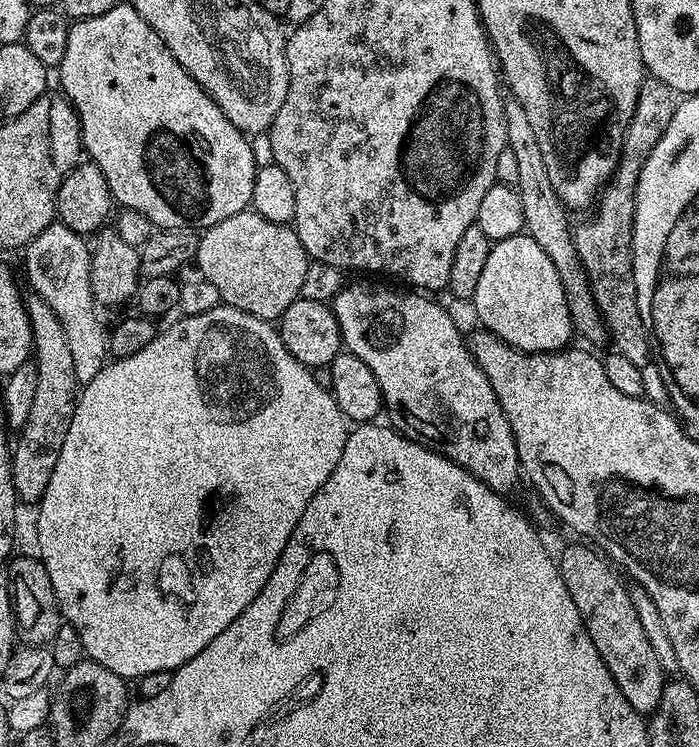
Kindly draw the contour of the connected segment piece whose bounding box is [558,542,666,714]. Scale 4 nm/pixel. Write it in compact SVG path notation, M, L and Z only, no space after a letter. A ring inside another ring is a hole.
M584 542L576 543L580 544L570 545L561 556L558 556L562 582L566 582L566 590L570 590L570 598L574 598L574 606L578 606L578 614L586 630L598 654L602 654L602 662L606 662L606 670L610 670L614 682L618 682L618 690L622 690L626 702L630 702L630 706L634 706L634 710L638 713L651 714L656 711L666 683L664 668L660 665L660 656L656 653L647 630L644 629L643 618L636 613L636 604L632 601L627 586L620 581L621 573L595 547Z

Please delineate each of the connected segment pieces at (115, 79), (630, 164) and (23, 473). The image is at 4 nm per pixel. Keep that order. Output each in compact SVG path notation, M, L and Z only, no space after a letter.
M119 2L112 10L107 10L97 17L86 17L77 19L69 27L66 38L66 58L62 58L58 69L60 84L63 95L67 96L76 109L80 118L80 139L85 153L90 155L91 163L100 167L106 182L112 191L113 201L121 209L129 208L138 210L138 214L146 214L149 223L161 228L189 228L192 230L203 230L213 228L218 222L230 218L234 214L245 211L251 205L252 191L254 190L254 178L256 177L256 163L249 137L243 132L239 132L226 118L226 114L213 101L212 95L203 88L180 63L174 54L158 38L158 34L148 25L146 18L138 14L138 10L132 8L131 3Z
M644 78L638 84L636 93L636 109L624 129L624 145L620 151L620 164L612 179L604 185L599 193L600 209L589 224L584 224L574 232L576 249L580 261L588 275L588 285L600 307L600 315L604 318L604 326L610 340L613 340L615 351L621 352L634 366L646 367L650 363L651 352L650 329L644 323L644 313L638 310L638 298L632 273L632 223L636 209L636 187L642 166L646 158L658 146L666 126L670 126L670 118L676 113L678 100L672 88L666 82Z
M38 295L27 297L26 307L28 320L32 324L32 346L34 349L34 363L38 374L38 386L34 393L34 403L30 406L30 418L19 429L20 437L15 437L14 447L11 449L12 481L16 491L17 501L21 505L39 505L46 494L46 486L50 486L50 474L54 474L54 466L58 466L58 454L62 454L62 442L66 442L66 430L70 430L72 414L76 409L78 399L78 381L74 374L74 358L70 356L70 346L66 346L66 334L62 330L62 322L46 301Z

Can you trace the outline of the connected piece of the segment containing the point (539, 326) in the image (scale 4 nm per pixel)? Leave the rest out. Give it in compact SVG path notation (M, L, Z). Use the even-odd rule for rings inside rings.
M527 234L495 241L489 247L471 303L476 304L481 325L520 352L559 352L569 347L568 339L574 336L558 270L546 258L546 250Z

